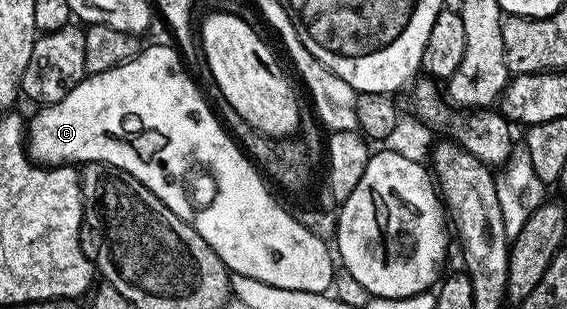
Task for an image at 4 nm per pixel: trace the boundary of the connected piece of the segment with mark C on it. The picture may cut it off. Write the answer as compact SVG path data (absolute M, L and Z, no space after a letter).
M170 44L168 45L151 45L148 49L146 46L138 57L104 73L93 73L84 77L82 83L77 87L73 87L73 91L69 91L69 95L65 95L65 99L61 99L52 105L42 106L38 110L39 114L32 121L29 121L25 129L25 152L27 156L40 167L58 167L68 163L86 163L89 161L103 161L106 165L117 167L122 173L133 175L133 179L137 179L146 189L153 191L153 195L157 195L157 199L161 199L161 203L165 207L169 207L169 211L173 211L173 215L177 215L183 221L187 221L192 225L195 233L201 235L201 239L205 239L205 243L209 243L209 247L213 247L215 254L223 260L224 265L231 273L249 275L251 279L261 279L261 283L269 283L273 287L300 289L310 293L327 293L331 285L331 253L327 250L330 249L328 242L317 239L317 235L310 233L300 223L298 216L291 214L290 217L275 202L274 195L267 190L268 182L265 180L264 174L256 168L251 158L240 148L236 138L234 141L219 126L214 111L207 106L206 99L199 94L194 79L183 70L183 65L179 62L179 57L181 58L180 50Z

